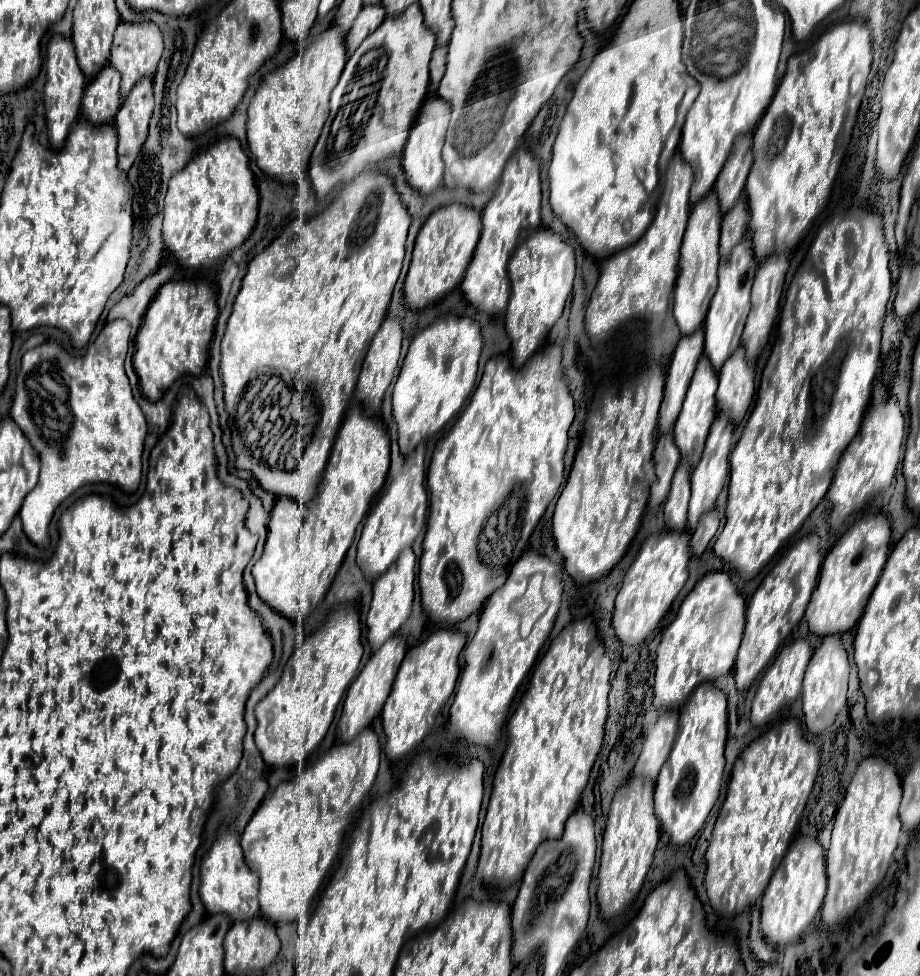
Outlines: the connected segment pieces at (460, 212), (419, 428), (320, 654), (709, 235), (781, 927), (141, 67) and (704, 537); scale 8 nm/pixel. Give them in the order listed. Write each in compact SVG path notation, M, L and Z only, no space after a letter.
M449 204L435 210L423 224L413 250L411 268L405 280L405 302L411 310L423 310L425 306L445 298L461 280L475 252L481 234L481 214L465 204Z
M449 314L445 318L439 318L433 324L429 324L419 336L413 338L393 388L393 420L399 430L399 446L403 456L409 456L423 438L437 434L463 408L465 400L469 398L475 386L481 348L483 348L483 338L479 324L467 316Z
M353 606L337 608L315 634L297 646L277 686L255 708L255 744L265 764L285 766L303 762L321 744L337 704L359 672L361 656L361 624Z
M709 192L709 196L701 200L701 204L695 204L681 246L679 278L675 286L675 304L673 304L673 314L677 318L681 334L693 334L703 324L709 310L709 302L717 290L719 228L721 228L721 212L717 204L717 196L715 192Z
M801 836L791 844L789 852L785 854L765 890L765 900L761 902L761 930L765 938L775 946L785 946L799 940L809 924L815 920L825 898L825 890L825 850L817 842L817 838Z
M121 22L117 26L109 64L121 74L121 98L123 100L127 98L131 88L141 78L155 74L161 52L163 52L163 36L161 36L161 30L153 22L145 22L145 24L125 24L125 22Z
M707 512L703 518L701 518L701 524L697 526L697 530L693 532L691 536L691 552L701 556L707 548L707 544L711 542L711 538L715 536L719 528L719 518L717 518L717 512Z

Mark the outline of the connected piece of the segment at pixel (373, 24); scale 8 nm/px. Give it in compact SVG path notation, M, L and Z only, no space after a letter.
M369 4L369 6L363 6L361 14L357 16L353 28L349 30L349 34L345 36L345 44L347 44L347 54L351 56L359 44L379 28L379 24L383 22L385 18L385 8L381 4Z

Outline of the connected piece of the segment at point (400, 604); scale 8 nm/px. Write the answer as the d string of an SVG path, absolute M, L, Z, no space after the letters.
M405 548L405 552L401 552L401 560L393 562L393 568L389 568L389 572L385 572L385 576L379 576L373 584L373 602L367 616L367 628L369 628L367 640L373 652L377 652L385 644L385 640L389 640L395 632L399 632L399 628L409 618L415 594L413 582L415 582L415 554L411 548Z

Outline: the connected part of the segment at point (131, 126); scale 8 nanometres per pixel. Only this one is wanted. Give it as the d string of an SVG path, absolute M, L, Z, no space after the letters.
M141 80L137 88L129 94L129 100L121 104L121 110L115 116L119 146L117 146L117 168L129 172L135 158L139 156L153 112L153 80Z

